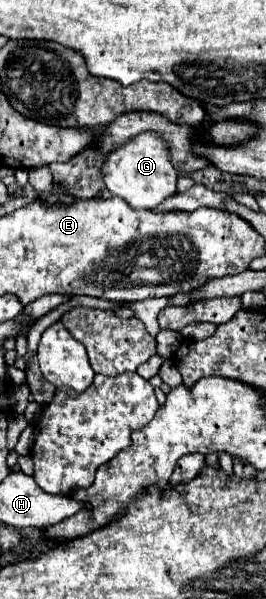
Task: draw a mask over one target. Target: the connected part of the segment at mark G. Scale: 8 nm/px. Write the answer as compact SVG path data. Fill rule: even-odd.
M142 133L140 137L134 137L114 149L106 157L102 173L108 191L114 197L122 197L132 209L138 211L156 209L162 201L166 201L166 197L172 197L178 191L178 171L170 161L170 147L162 141L162 137L158 137L158 133Z

